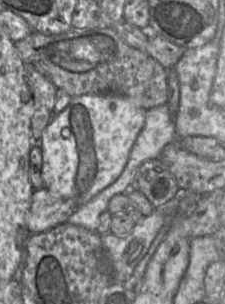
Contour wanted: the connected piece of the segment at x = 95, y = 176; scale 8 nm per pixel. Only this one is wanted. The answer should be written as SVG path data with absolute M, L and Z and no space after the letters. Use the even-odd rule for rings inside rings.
M84 94L73 97L62 112L53 116L40 140L45 188L55 195L75 200L78 207L86 204L121 175L131 148L144 126L145 114L145 109L119 94Z

